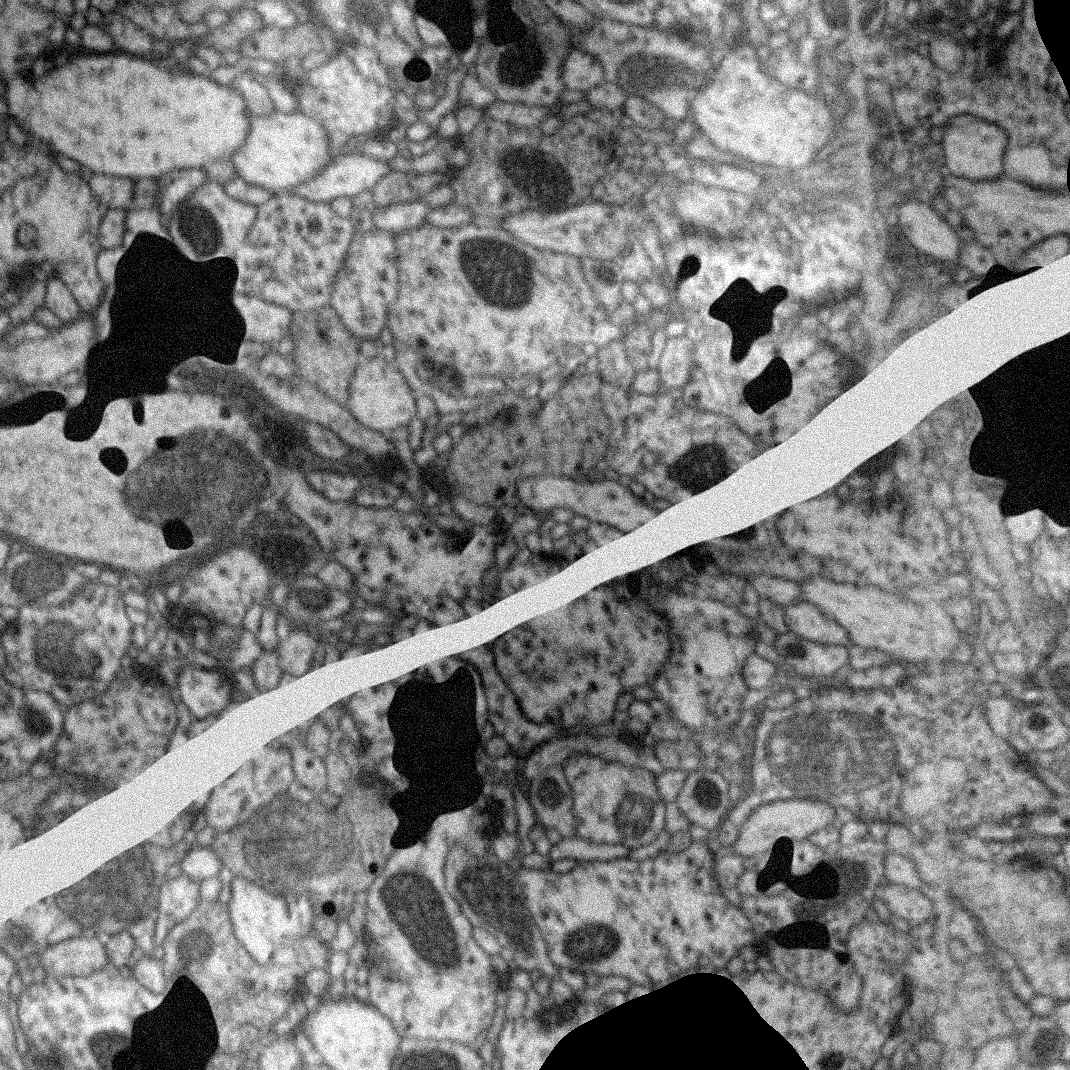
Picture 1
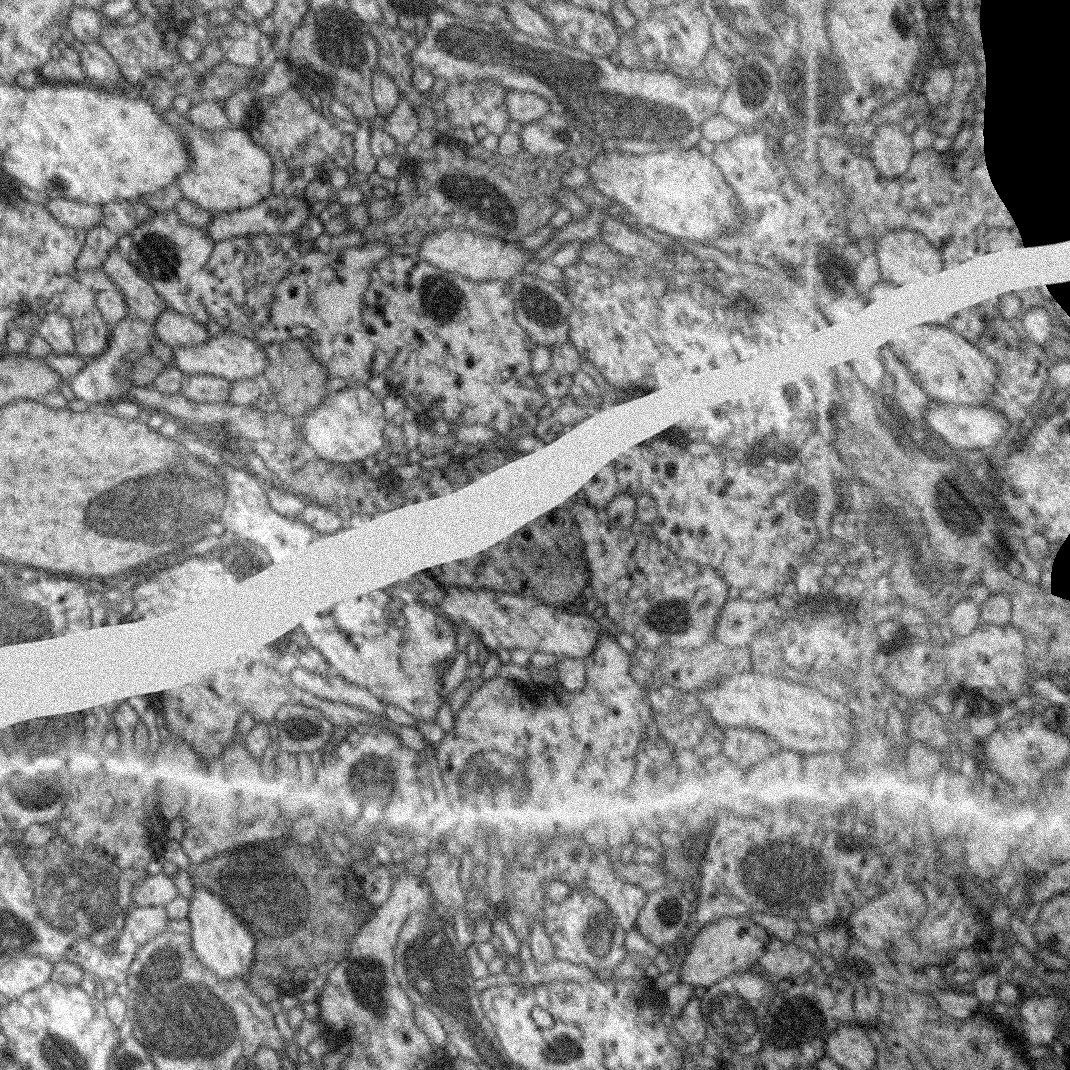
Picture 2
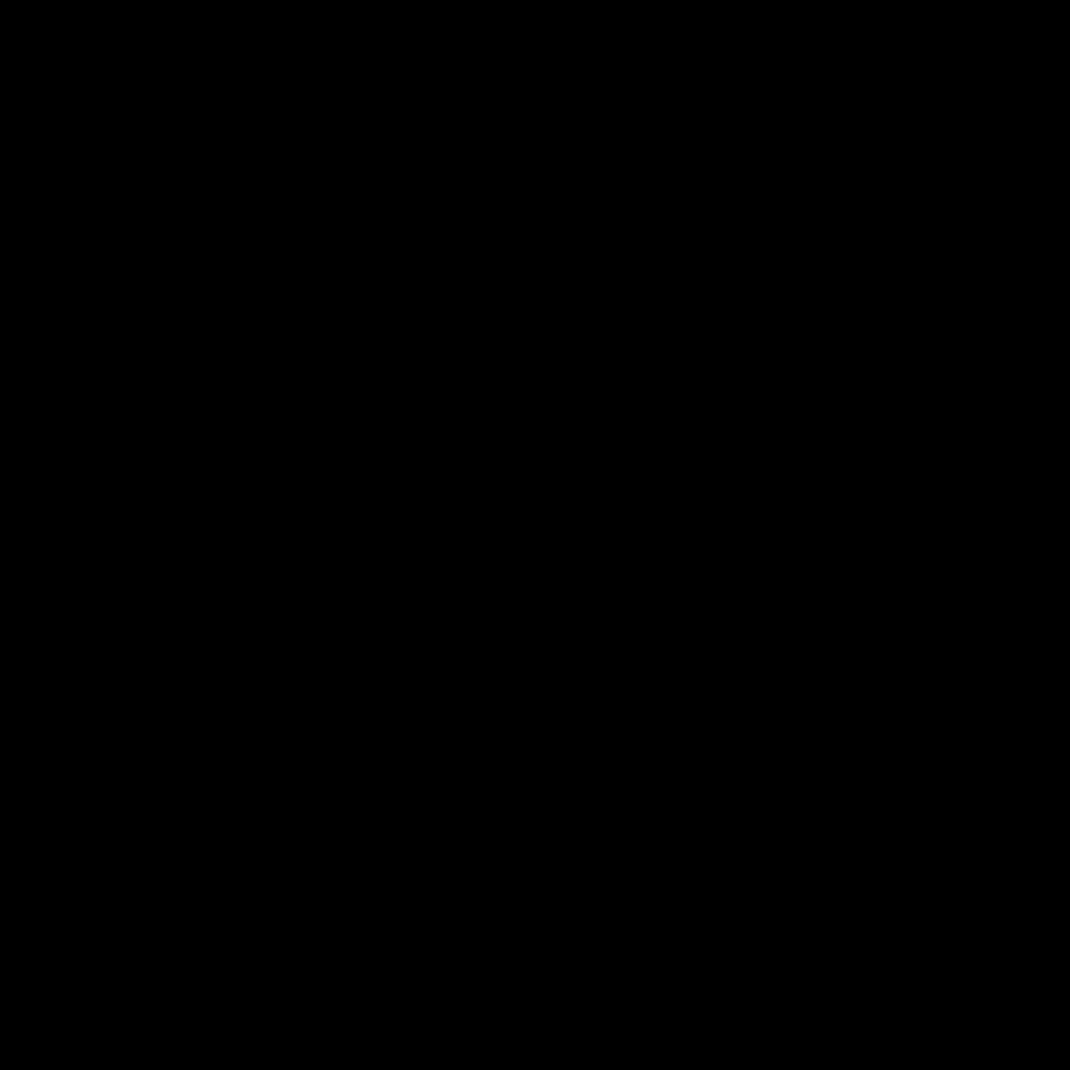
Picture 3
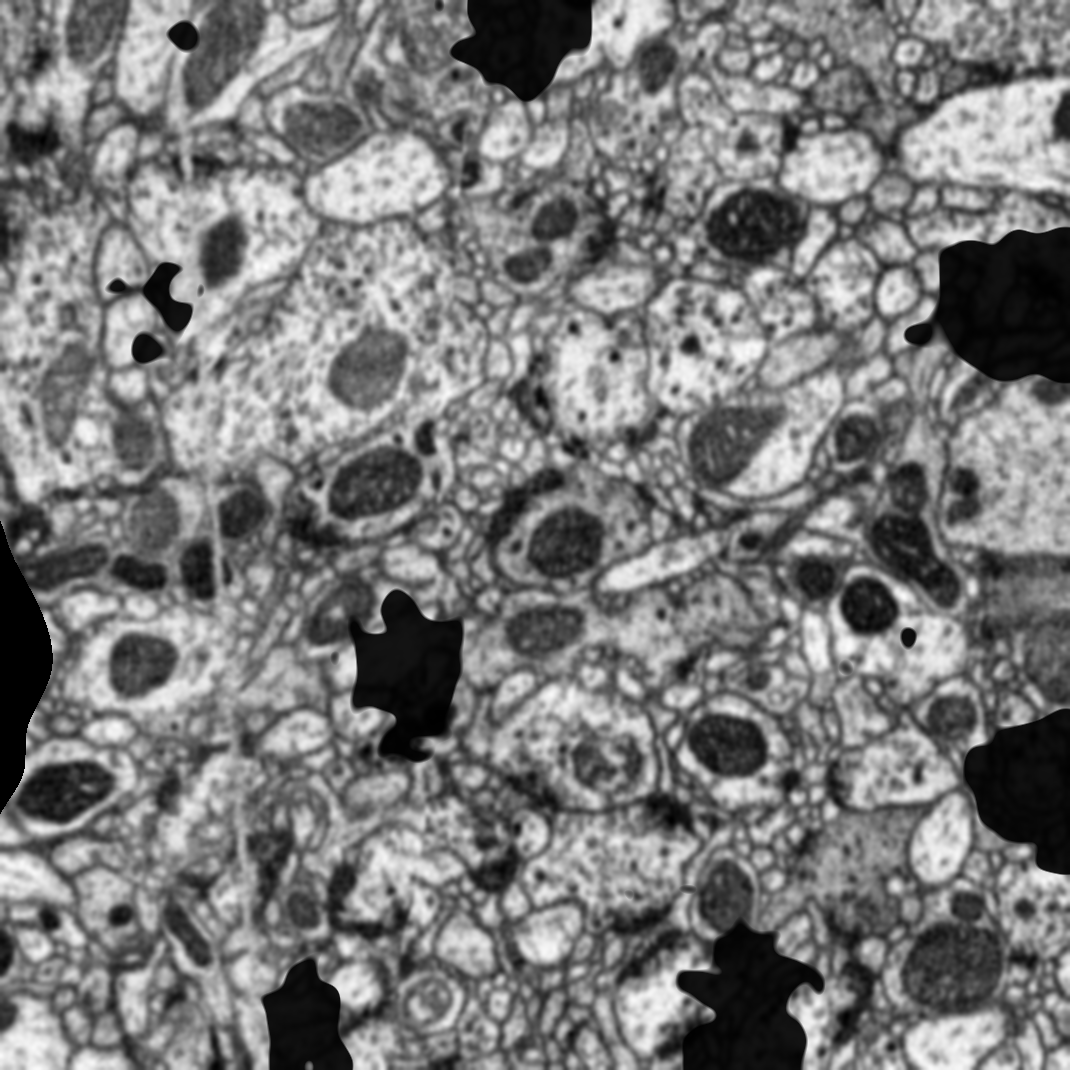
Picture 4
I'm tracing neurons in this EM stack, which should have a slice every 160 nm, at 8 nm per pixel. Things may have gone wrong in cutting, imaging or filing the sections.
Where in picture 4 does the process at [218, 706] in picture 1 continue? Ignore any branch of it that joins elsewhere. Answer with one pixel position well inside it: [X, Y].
[953, 714]

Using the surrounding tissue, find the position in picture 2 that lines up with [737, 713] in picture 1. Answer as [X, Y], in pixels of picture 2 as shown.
[710, 826]

